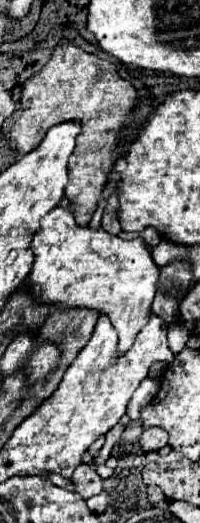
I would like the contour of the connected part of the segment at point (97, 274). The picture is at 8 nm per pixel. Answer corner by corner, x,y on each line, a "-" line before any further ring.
72,204
56,206
52,212
48,212
48,216
44,216
44,220
40,224
40,232
36,232
36,236
32,240
32,248
34,248
34,266
30,272
32,292
40,302
60,304
64,308
72,308
72,306
84,308
86,306
86,308
98,310
100,314
108,314
112,326
118,332
118,338
120,338
118,350
126,352
132,346
136,332
140,332
140,328
148,322
150,304
156,294
160,268
152,260
150,250
142,238
122,240
122,238
106,232
104,228
94,230
90,226
78,226
72,216
72,210
74,210

